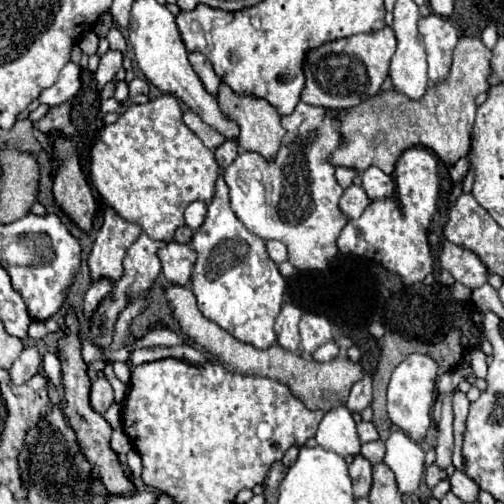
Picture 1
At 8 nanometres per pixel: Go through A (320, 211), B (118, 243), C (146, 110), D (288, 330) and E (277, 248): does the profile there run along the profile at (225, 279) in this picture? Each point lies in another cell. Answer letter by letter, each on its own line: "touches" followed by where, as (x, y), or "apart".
A: touches (235, 213)
B: apart
C: touches (214, 186)
D: touches (275, 321)
E: touches (268, 254)

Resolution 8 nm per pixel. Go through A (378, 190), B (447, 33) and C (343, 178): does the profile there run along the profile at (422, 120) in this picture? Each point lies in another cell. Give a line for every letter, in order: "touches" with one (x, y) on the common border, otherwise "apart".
A: touches (377, 167)
B: touches (450, 66)
C: touches (350, 167)

